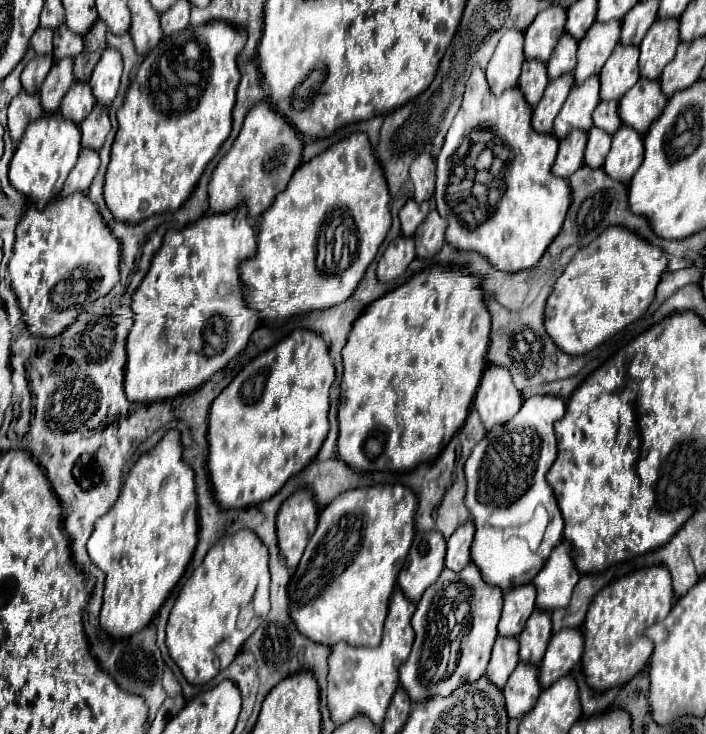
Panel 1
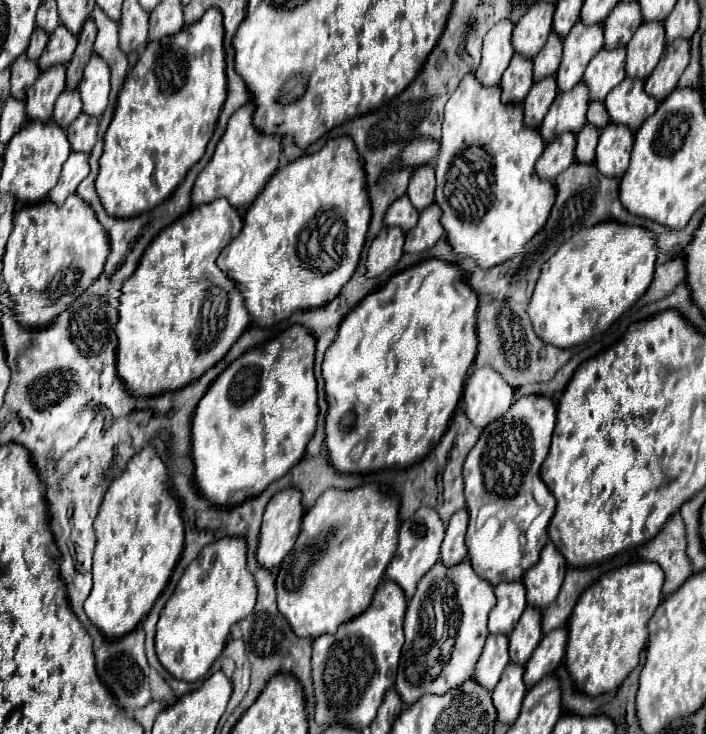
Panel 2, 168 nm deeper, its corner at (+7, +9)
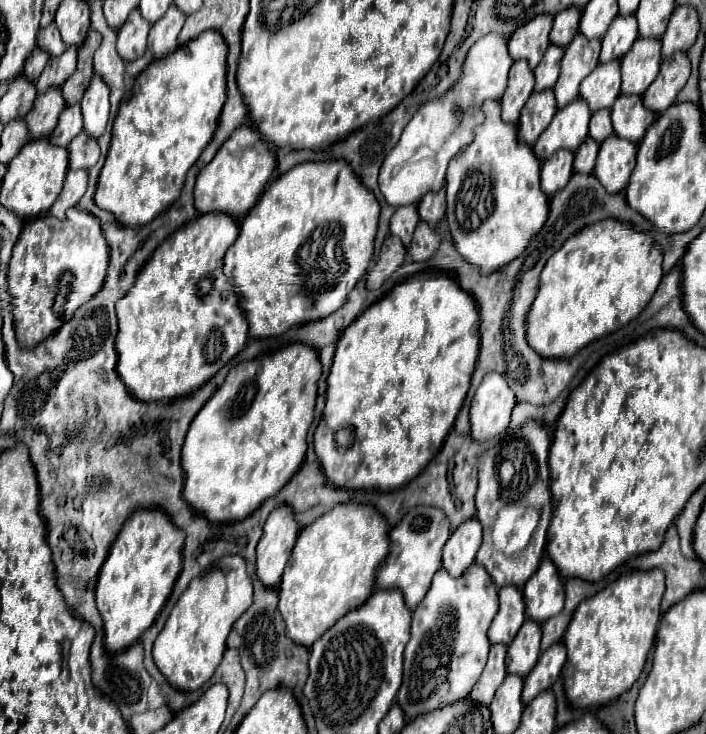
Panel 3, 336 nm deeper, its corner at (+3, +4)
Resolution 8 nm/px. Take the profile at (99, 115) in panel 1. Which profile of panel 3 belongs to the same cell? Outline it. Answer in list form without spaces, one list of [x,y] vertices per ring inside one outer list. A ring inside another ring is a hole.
[[[81,132],[71,144],[69,144],[69,168],[71,170],[87,170],[99,160],[99,144],[95,138],[89,138],[85,132]]]

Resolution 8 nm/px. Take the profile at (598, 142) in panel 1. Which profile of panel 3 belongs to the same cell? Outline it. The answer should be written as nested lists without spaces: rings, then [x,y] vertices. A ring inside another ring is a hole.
[[[587,138],[577,150],[575,150],[575,160],[573,160],[573,170],[579,174],[591,174],[595,160],[597,160],[597,150],[599,144]]]

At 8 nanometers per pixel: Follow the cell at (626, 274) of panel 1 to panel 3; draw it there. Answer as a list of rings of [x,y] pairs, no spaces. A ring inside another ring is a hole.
[[[605,218],[595,222],[593,226],[585,226],[583,230],[573,234],[573,238],[569,238],[547,260],[539,276],[539,290],[533,304],[529,306],[529,312],[527,312],[529,316],[525,320],[529,346],[539,356],[569,360],[587,344],[623,328],[645,310],[651,296],[655,294],[663,278],[661,262],[663,262],[661,248],[657,248],[649,236],[635,232],[629,224],[623,224],[613,218]]]

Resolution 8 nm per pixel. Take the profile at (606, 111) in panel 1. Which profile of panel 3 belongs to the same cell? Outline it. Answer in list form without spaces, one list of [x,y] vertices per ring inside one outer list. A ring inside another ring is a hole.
[[[603,108],[597,110],[591,116],[589,122],[589,138],[593,138],[595,142],[603,142],[605,138],[609,138],[613,134],[613,124],[611,124],[611,110]]]

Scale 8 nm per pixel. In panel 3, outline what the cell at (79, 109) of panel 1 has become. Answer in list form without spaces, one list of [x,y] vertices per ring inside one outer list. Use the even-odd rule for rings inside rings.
[[[79,104],[69,106],[59,114],[59,122],[49,136],[49,142],[57,146],[67,146],[81,130],[83,130],[83,116]]]

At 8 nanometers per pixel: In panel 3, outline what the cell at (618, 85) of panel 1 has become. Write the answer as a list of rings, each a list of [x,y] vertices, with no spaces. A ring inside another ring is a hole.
[[[619,60],[599,64],[583,82],[579,88],[579,96],[589,104],[591,112],[597,112],[601,108],[611,108],[615,98],[619,96],[621,86],[621,68]]]

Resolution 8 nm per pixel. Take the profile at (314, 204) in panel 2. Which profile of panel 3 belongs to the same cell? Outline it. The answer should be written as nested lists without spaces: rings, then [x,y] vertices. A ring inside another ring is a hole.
[[[303,162],[303,164],[293,166],[289,172],[281,174],[279,178],[275,178],[271,182],[271,186],[259,198],[257,206],[253,206],[253,210],[243,220],[239,238],[235,240],[235,244],[225,254],[223,270],[225,270],[225,274],[231,272],[229,278],[235,286],[235,292],[239,294],[239,308],[243,310],[245,320],[249,324],[249,334],[253,338],[281,336],[283,332],[287,332],[293,326],[299,326],[299,324],[305,324],[305,322],[315,322],[319,318],[327,318],[329,314],[333,314],[333,310],[341,308],[341,304],[345,304],[349,290],[353,290],[357,280],[367,272],[367,268],[371,264],[373,238],[375,238],[375,232],[377,232],[377,218],[379,218],[379,202],[375,200],[373,192],[361,188],[361,184],[357,182],[357,178],[353,178],[353,172],[349,170],[349,166],[345,162]]]

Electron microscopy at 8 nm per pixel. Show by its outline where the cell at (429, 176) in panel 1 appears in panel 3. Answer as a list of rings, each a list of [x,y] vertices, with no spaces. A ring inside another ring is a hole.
[[[441,188],[439,194],[427,194],[417,208],[419,208],[421,220],[427,222],[429,226],[437,226],[439,222],[443,222],[445,220],[445,208],[447,208],[445,188]]]

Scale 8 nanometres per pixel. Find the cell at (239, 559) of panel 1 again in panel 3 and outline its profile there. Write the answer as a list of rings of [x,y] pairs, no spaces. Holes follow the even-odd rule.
[[[223,556],[221,564],[213,568],[209,576],[197,576],[189,584],[153,644],[155,664],[173,688],[179,692],[193,692],[213,676],[223,658],[225,638],[231,632],[233,622],[251,606],[251,602],[253,586],[241,556]]]

